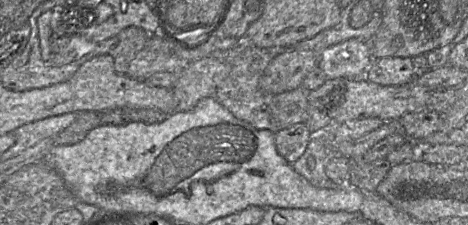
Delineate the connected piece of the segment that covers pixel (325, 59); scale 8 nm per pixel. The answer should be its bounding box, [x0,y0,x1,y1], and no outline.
[318,39,373,79]

